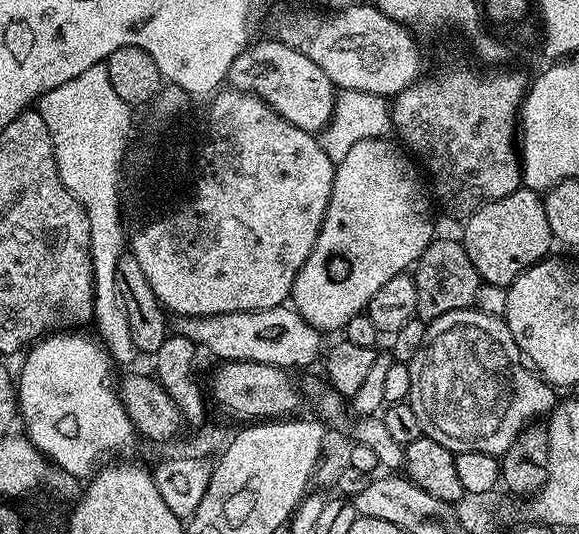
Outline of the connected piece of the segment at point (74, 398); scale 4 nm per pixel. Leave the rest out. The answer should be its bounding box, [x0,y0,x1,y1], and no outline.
[17,334,137,477]

